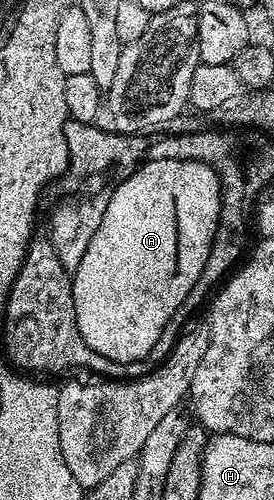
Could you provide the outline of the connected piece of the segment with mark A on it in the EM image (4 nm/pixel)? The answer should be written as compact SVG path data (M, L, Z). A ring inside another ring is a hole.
M166 155L160 161L147 159L142 162L134 171L128 172L127 177L111 195L106 198L104 207L104 218L101 219L100 226L89 241L84 255L77 263L77 267L70 274L71 278L71 300L70 308L73 310L75 326L80 332L81 339L97 355L103 355L105 359L115 360L119 364L133 364L135 362L146 362L146 357L150 358L155 351L157 339L161 339L161 331L173 319L176 313L180 312L189 295L193 291L193 283L201 277L201 271L205 271L205 263L209 259L209 251L213 247L213 239L219 232L219 216L223 206L223 195L219 188L219 176L215 174L215 169L200 161L182 161L173 155Z

